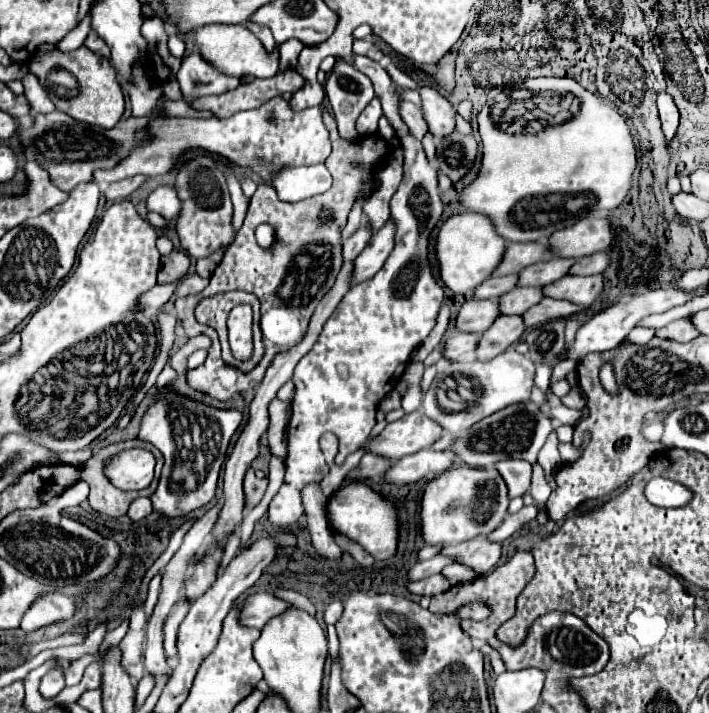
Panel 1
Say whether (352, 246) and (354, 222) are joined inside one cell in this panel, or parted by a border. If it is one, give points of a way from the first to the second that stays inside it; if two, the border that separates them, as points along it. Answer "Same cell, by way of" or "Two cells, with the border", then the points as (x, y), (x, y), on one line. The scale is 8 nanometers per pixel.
Two cells, with the border (342, 241), (347, 240), (355, 230), (358, 230), (364, 219)

